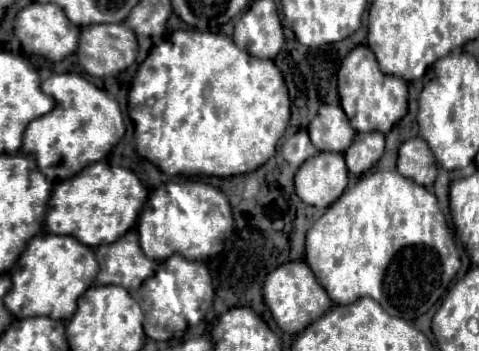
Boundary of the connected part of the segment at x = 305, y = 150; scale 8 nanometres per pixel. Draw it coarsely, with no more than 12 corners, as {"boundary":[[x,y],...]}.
{"boundary":[[306,129],[282,145],[282,157],[294,167],[316,155]]}

